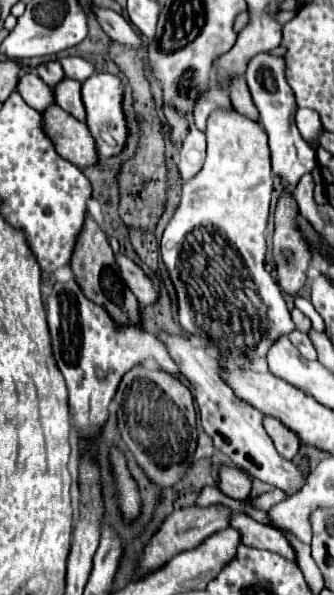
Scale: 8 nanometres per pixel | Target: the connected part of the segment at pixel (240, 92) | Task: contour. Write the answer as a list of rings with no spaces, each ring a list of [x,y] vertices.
[[[235,77],[235,79],[229,83],[229,95],[231,95],[231,103],[233,103],[233,107],[239,109],[241,115],[259,121],[257,107],[255,107],[253,101],[251,101],[249,87],[247,87],[247,83],[245,83],[243,77]]]

